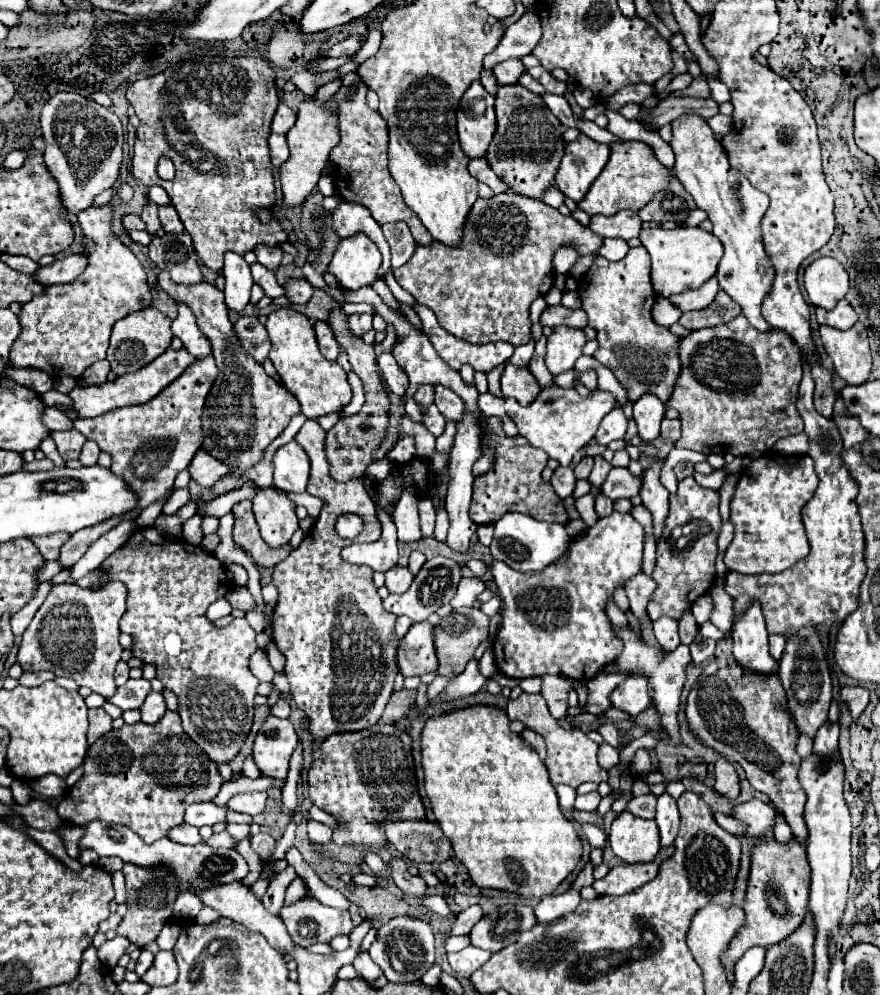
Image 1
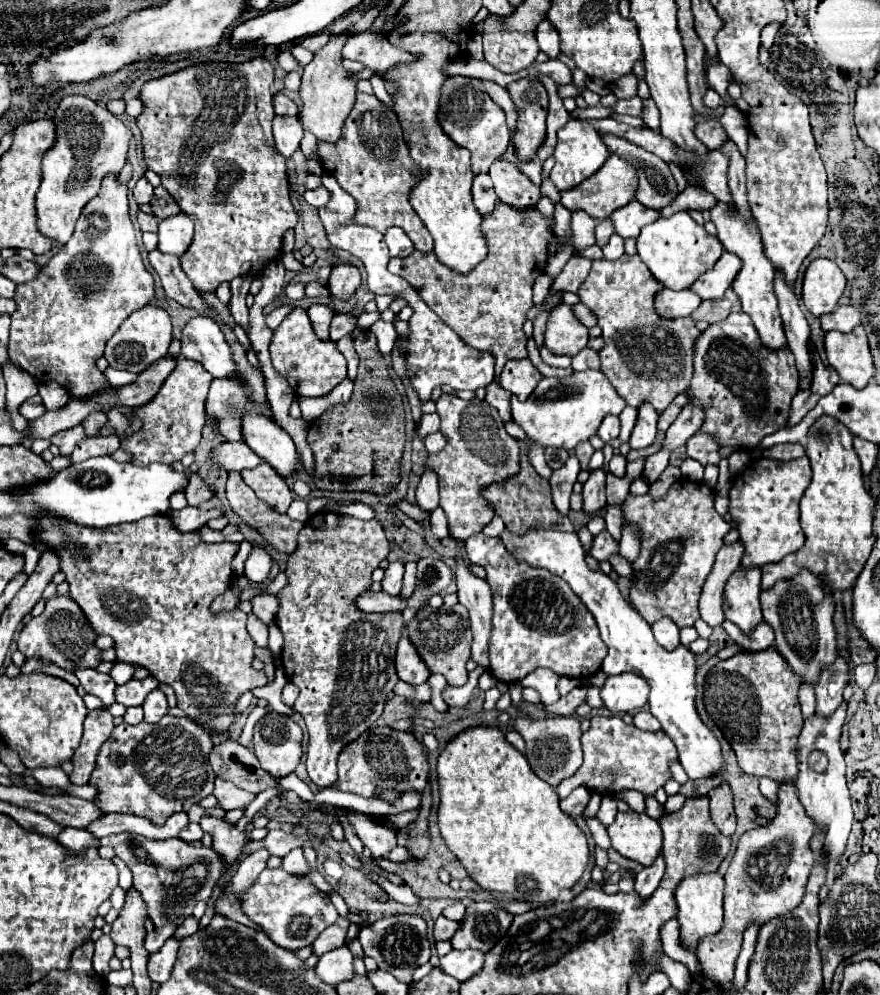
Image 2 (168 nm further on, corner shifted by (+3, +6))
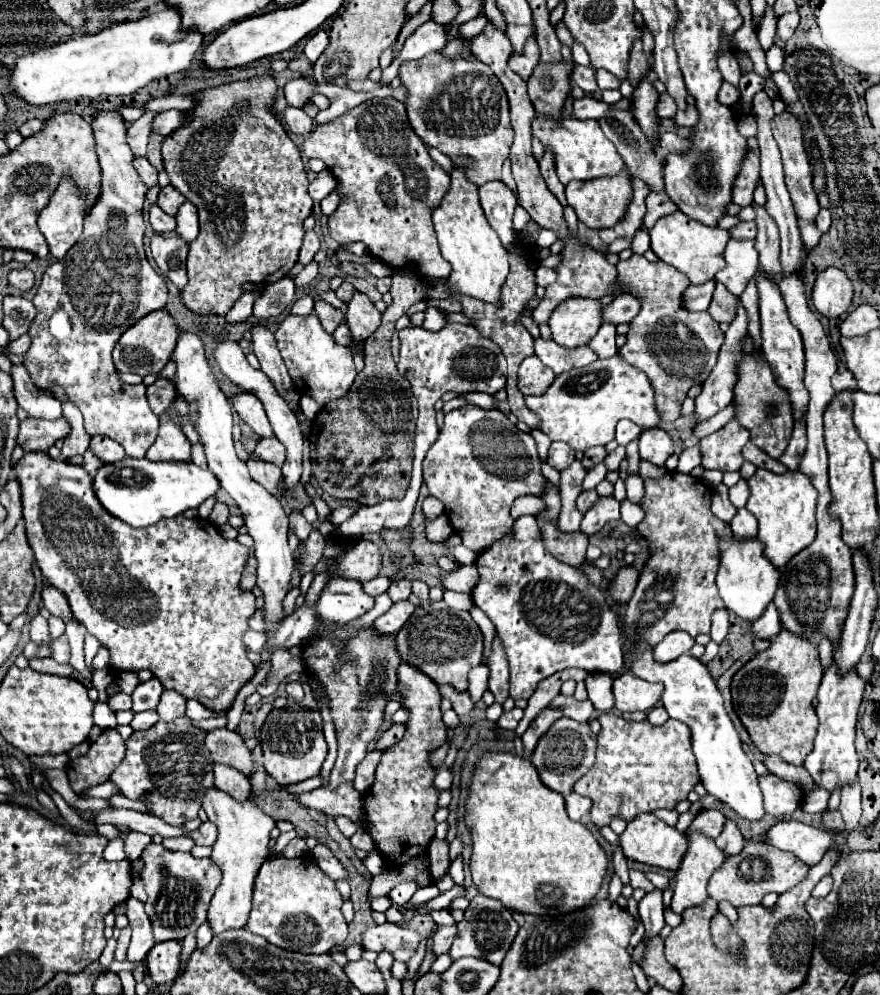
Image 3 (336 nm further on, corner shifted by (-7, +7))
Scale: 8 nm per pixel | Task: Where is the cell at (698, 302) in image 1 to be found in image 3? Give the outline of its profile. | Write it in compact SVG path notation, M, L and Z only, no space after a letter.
M731 238L725 248L725 262L725 268L715 278L717 282L723 282L731 294L739 296L759 268L759 252L755 248L755 240Z

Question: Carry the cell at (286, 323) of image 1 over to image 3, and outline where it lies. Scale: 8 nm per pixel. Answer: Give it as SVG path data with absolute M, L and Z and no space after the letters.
M289 314L277 328L275 340L277 340L277 348L281 352L281 358L289 370L289 376L301 394L311 396L321 406L329 404L331 400L347 396L347 392L357 376L351 350L347 350L347 346L335 344L333 336L323 330L323 326L315 314L309 314L309 316Z

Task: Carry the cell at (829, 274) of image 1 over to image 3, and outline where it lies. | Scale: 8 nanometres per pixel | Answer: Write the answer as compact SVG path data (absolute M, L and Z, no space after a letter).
M827 268L819 272L813 286L813 306L825 318L839 318L847 312L853 298L853 286L839 268Z

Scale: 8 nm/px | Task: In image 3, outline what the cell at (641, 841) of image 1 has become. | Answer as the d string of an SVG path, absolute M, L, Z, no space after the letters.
M639 814L635 820L631 820L625 828L625 832L619 836L621 846L623 846L623 854L629 860L641 862L641 864L649 864L649 866L657 866L657 868L667 868L667 870L679 870L679 864L683 860L683 854L687 850L687 836L683 832L679 832L677 828L667 826L665 822L661 822L655 814Z

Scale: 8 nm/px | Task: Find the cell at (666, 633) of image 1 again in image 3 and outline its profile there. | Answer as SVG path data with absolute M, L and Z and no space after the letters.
M671 632L655 646L653 656L659 662L671 662L681 654L687 654L693 648L693 644L695 640L687 632Z

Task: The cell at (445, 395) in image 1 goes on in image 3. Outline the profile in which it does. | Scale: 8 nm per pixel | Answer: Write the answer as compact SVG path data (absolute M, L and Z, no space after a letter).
M467 406L459 410L451 410L445 416L437 442L429 448L423 460L423 476L429 488L429 494L439 498L445 504L445 514L453 526L453 530L463 538L463 544L473 552L483 552L495 540L501 540L507 532L511 532L513 516L511 506L513 500L525 494L543 496L545 478L541 474L541 462L537 456L535 440L513 426L507 416L499 410L483 410L477 406Z

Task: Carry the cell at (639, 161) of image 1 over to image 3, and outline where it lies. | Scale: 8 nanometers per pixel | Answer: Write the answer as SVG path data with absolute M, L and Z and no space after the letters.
M621 172L611 178L595 178L589 182L571 182L565 186L567 202L575 210L579 222L583 222L589 228L601 230L601 228L613 228L627 212L627 206L633 196L633 186L631 186L631 176L629 172Z

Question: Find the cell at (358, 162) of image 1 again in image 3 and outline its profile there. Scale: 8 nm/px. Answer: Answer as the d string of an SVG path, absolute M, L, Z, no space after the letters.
M373 98L351 110L333 122L319 124L303 144L303 152L309 158L319 158L337 178L337 194L341 198L339 208L329 216L329 234L339 244L363 242L367 252L381 260L383 264L405 270L407 266L417 266L417 272L427 278L447 278L451 266L443 260L439 244L435 240L435 230L431 228L431 212L441 204L447 188L451 188L451 178L443 168L433 162L423 140L413 132L405 104L395 98Z

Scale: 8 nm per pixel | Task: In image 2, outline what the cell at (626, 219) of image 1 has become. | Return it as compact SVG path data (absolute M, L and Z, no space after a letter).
M629 201L629 205L623 205L621 209L613 211L609 219L613 221L615 233L621 235L623 239L627 237L637 237L643 225L649 225L657 219L657 211L645 209L639 201Z

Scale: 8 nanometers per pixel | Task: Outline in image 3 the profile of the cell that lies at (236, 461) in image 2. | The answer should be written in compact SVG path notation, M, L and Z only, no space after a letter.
M275 436L263 438L253 452L255 452L261 460L273 462L273 464L277 464L277 466L283 466L283 462L285 462L285 448L283 448L283 444L281 444Z

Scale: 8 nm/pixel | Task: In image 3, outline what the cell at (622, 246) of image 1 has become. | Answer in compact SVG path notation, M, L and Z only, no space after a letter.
M641 232L633 238L633 244L631 244L631 250L635 254L645 254L649 250L649 234L647 232Z

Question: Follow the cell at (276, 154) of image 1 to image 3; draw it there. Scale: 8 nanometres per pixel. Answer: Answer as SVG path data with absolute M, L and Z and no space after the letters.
M287 106L285 108L285 122L289 124L289 130L293 134L301 134L301 136L307 136L313 126L311 126L311 118L303 112L303 108L293 108L293 106Z

